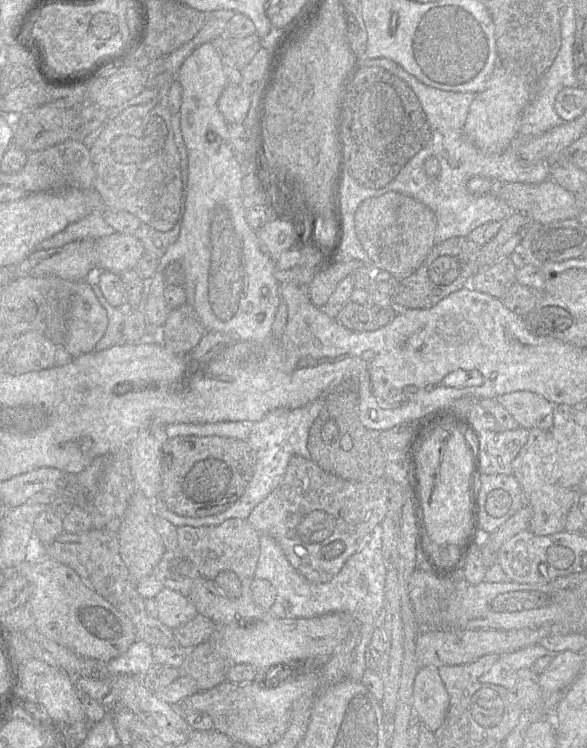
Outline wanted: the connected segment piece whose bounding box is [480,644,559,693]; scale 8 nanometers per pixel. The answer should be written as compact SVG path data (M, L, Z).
M540 644L502 654L492 668L480 677L480 682L499 685L516 693L519 670L531 669L533 664L541 657L547 655L556 657L558 654L547 650Z

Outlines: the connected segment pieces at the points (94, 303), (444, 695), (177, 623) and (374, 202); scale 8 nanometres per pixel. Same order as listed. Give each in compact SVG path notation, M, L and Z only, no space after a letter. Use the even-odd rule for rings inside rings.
M75 282L71 296L68 333L64 345L76 357L95 351L109 324L105 307L91 284Z
M434 666L422 667L415 679L413 706L422 724L436 732L444 723L450 705L447 689Z
M164 588L157 596L159 619L165 625L177 629L192 621L199 611L189 595Z
M396 192L365 199L354 215L354 228L372 261L372 271L387 271L397 281L410 276L426 259L435 245L437 225L436 215L429 207Z

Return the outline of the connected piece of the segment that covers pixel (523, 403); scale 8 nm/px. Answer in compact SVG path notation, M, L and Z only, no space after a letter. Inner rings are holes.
M516 391L495 398L511 416L519 427L528 430L538 424L554 410L554 404L543 396L529 391Z

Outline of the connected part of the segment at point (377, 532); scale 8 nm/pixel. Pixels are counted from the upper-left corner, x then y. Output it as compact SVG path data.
M381 524L374 529L362 547L348 559L340 572L326 583L314 583L305 578L293 566L290 555L273 537L264 534L261 538L261 545L261 566L260 570L258 566L257 578L267 578L273 581L278 589L277 600L270 609L272 616L276 618L313 618L330 613L347 613L354 618L349 636L321 667L321 691L326 686L332 686L344 679L361 682L365 671L368 670L366 652L375 629L383 625L383 615L386 609L385 583L388 570L382 552L383 529Z

